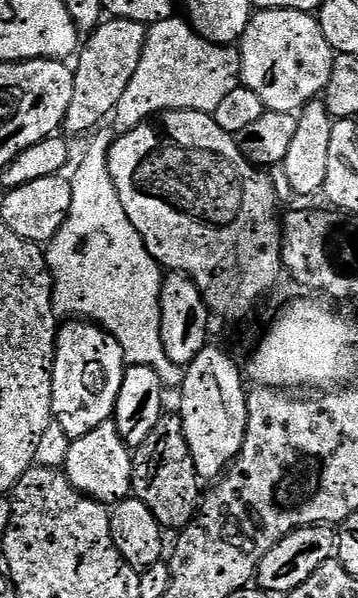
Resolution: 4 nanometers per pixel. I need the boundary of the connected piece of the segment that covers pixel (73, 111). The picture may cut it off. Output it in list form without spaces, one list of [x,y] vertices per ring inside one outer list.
[[[108,18],[83,41],[78,59],[75,61],[77,64],[74,64],[76,73],[74,98],[70,102],[70,110],[62,125],[63,131],[69,137],[80,136],[83,132],[98,127],[104,119],[107,121],[113,115],[122,94],[125,93],[131,78],[137,73],[139,63],[142,62],[148,31],[145,25],[133,20]]]

